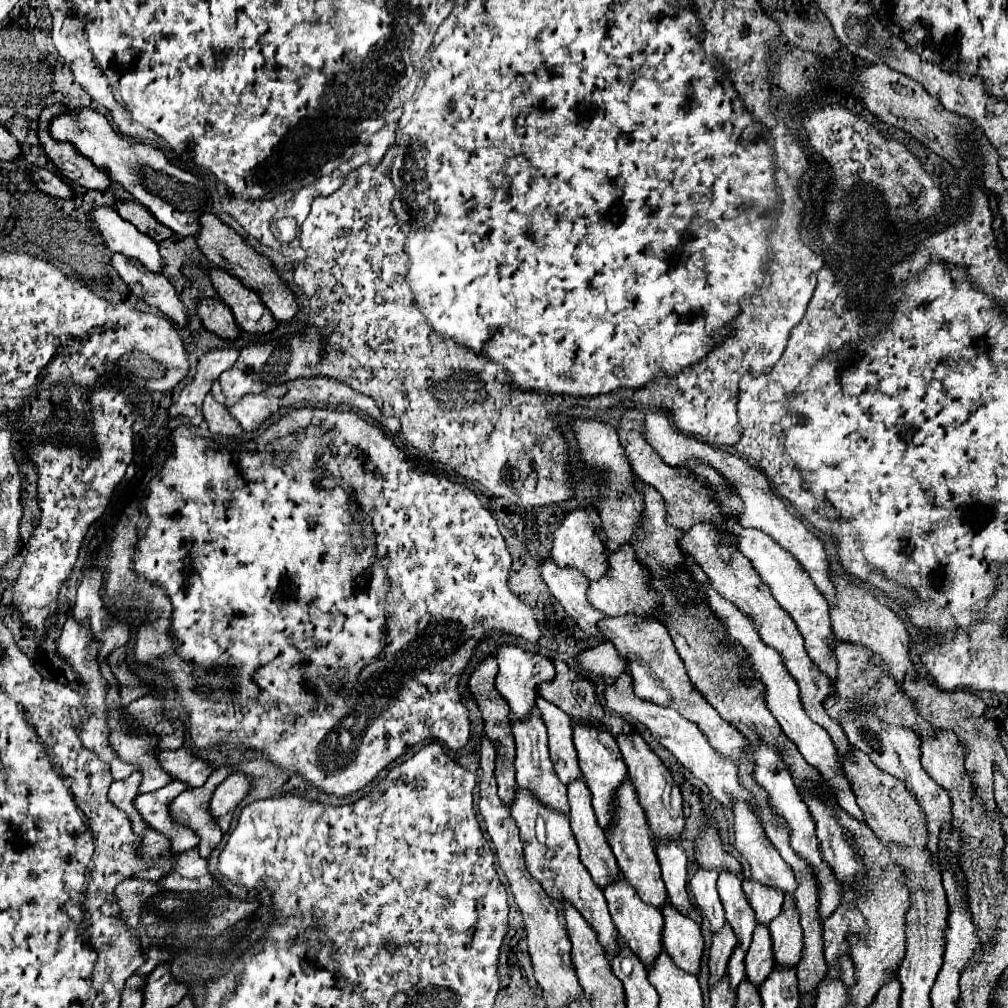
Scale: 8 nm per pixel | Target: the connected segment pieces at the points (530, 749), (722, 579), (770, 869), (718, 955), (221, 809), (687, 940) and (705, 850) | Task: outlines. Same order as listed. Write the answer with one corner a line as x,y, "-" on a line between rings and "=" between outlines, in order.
532,708
532,712
526,718
518,718
512,714
512,734
516,740
516,782
528,790
532,790
540,802
546,806
568,814
568,796
566,796
566,786
558,780
554,774
554,766
548,754
548,734
546,734
546,724
542,722
542,716
538,714
538,708
=
698,522
698,524
692,526
692,530
684,530
684,534
680,538
680,548
686,550
702,566
702,570
708,574
712,586
718,590
720,596
724,596
726,600
734,602
742,612
746,612
750,618
754,618
760,638
768,646
772,646
772,648
776,648
780,652
788,672
798,682
800,698
802,698
806,714
832,736
832,742
834,742
838,752
848,752
850,750
850,742
846,740
844,730
840,728
838,722
834,722
826,714
826,710
822,706
822,700
832,692
832,684
818,670
818,666
814,666
814,662
810,662
810,656
804,650
804,638
798,632
798,626
794,624
790,614
786,610
782,610
782,606
778,606
776,598
770,594
770,588
760,580
760,576
754,572
754,568
742,556
742,552
734,550
734,546
730,546
730,544
724,544
722,534
718,530
714,530
714,526
710,526
710,522
=
736,802
734,804
734,830
736,830
736,850
750,862
752,868
752,878
764,886
776,888
782,894
792,894
796,890
796,878
794,878
794,870
790,870
790,864
778,854
778,850
770,844
770,840
766,838
766,834
762,832
762,826
758,824
756,816
748,810
746,804
=
728,924
712,936
712,946
710,946
710,954
708,954
708,968
710,968
708,986
710,988
726,976
726,962
730,960
734,946
736,946
736,938
=
234,772
212,792
208,810
222,832
228,832
234,808
238,806
240,800
246,798
248,788
250,788
250,780
242,772
=
672,904
662,906
662,916
664,916
662,942
666,952
674,958
674,962
682,970
698,974
702,948
704,948
698,922
674,910
=
708,824
702,832
702,838
696,844
696,862
704,868
704,870
730,870
730,872
742,872
740,862
730,856
720,838
718,838
718,830
714,824

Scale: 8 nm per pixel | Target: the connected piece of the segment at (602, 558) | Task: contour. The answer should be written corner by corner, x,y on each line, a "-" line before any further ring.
590,506
590,508
576,508
572,512
566,512
564,518
558,522
554,536
552,536
552,560
558,566
572,566
576,570
580,570
588,580
598,580
604,570
606,570
606,546
602,544
600,536
596,534
596,530
600,528
600,516
598,512

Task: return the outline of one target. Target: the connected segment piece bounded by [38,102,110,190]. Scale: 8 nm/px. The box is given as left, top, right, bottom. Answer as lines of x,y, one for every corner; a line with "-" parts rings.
52,104
46,106
40,114
38,120
38,140
42,150
46,152
46,156
54,162
54,166
72,182
84,186
84,188
92,188
92,190
106,190
110,186
110,178
104,170
98,170
86,156
78,154
78,150
74,150
72,144
68,142
56,142
54,138
50,138
48,134
48,124
54,116
62,114
64,106
62,104

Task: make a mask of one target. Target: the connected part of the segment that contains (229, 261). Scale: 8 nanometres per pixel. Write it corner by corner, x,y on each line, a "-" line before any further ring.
204,212
198,222
200,222
200,230
198,230
198,234
196,234
194,238
196,238
196,244
198,244
198,248
202,250
202,254
204,254
214,266
218,266
220,270
224,270
224,272
228,272
228,274
232,274
232,276
236,276
244,286
250,286
250,290
258,292
260,298
262,298
262,302
264,302
264,306
272,312
272,316
274,316
276,320
290,320
290,318
296,314
298,306
296,306
296,302
294,302
292,292
284,286
284,282
282,282
282,280
278,278
278,274
274,272
272,262
270,262
268,258
256,254
230,226
222,224
212,212

